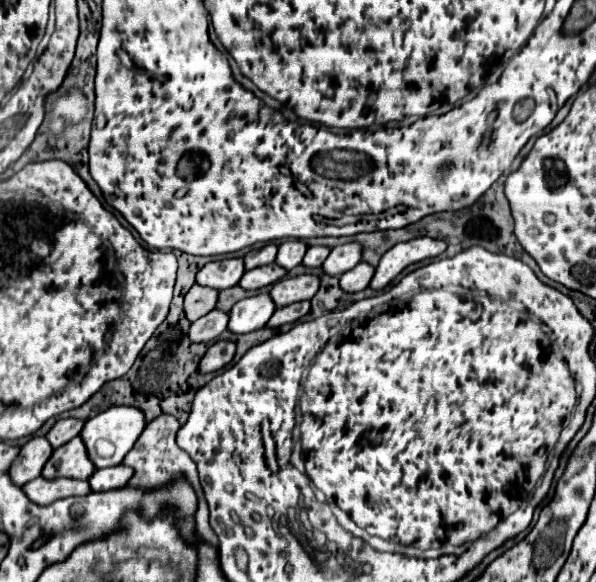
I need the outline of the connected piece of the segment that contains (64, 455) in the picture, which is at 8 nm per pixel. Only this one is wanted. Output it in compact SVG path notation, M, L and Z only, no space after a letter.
M76 436L52 452L52 456L48 458L48 462L42 470L42 476L44 478L66 476L66 478L74 478L74 480L88 480L94 470L96 468L88 460L84 442L80 440L80 436Z

